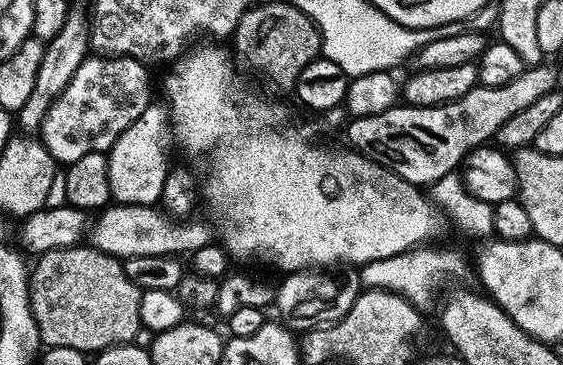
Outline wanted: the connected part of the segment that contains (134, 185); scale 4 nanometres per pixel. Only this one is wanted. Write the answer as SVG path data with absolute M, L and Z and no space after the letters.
M153 103L146 115L114 143L108 154L110 167L110 191L113 202L117 205L151 205L159 206L163 202L163 188L170 172L168 156L174 150L174 134L170 113L163 104Z

